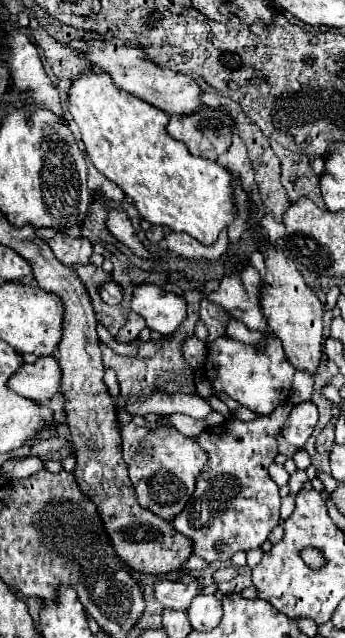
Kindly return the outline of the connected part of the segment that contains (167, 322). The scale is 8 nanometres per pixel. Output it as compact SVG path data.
M136 286L130 308L146 320L150 330L160 332L162 336L172 334L188 316L184 296L166 292L158 286Z

